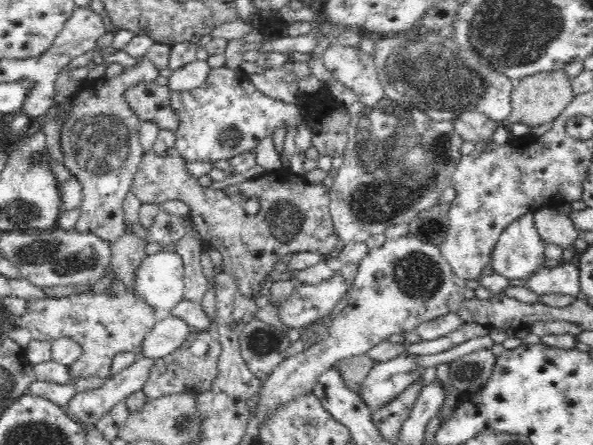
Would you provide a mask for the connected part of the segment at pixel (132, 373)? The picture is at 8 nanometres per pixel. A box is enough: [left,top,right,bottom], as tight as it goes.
[67,355,156,427]

